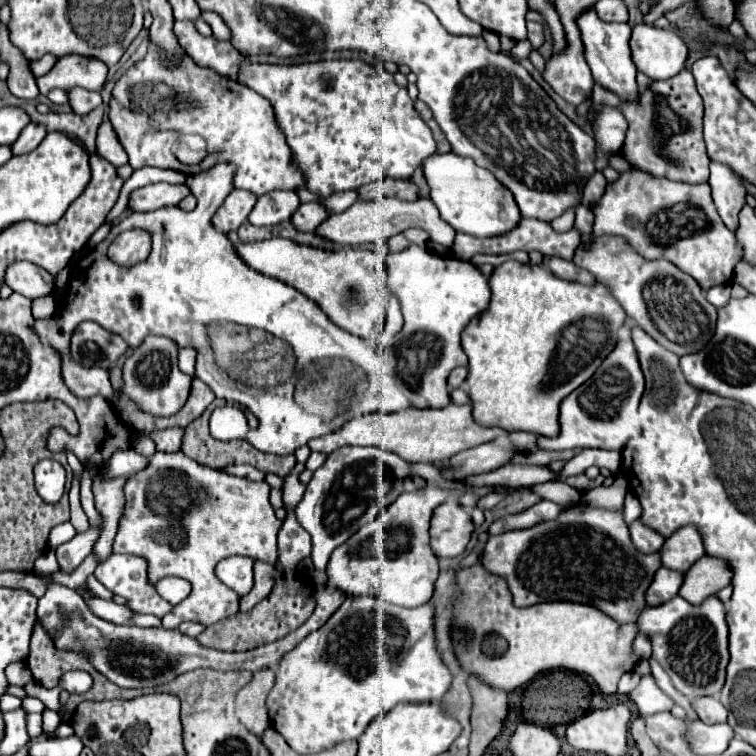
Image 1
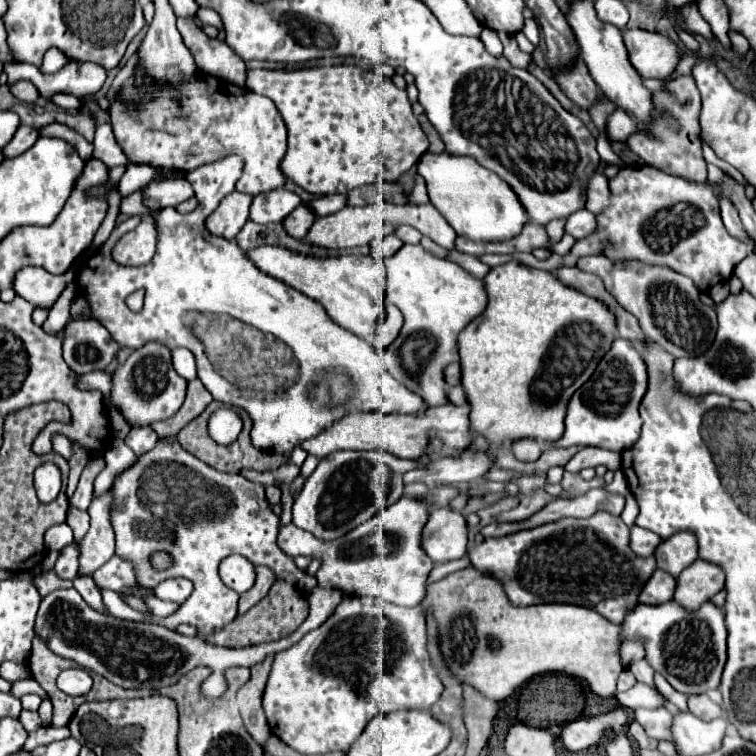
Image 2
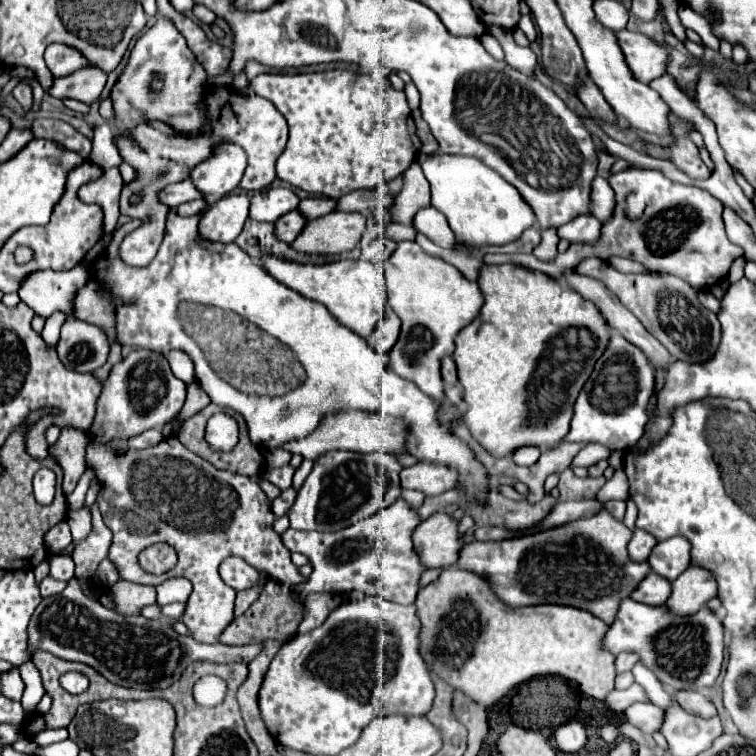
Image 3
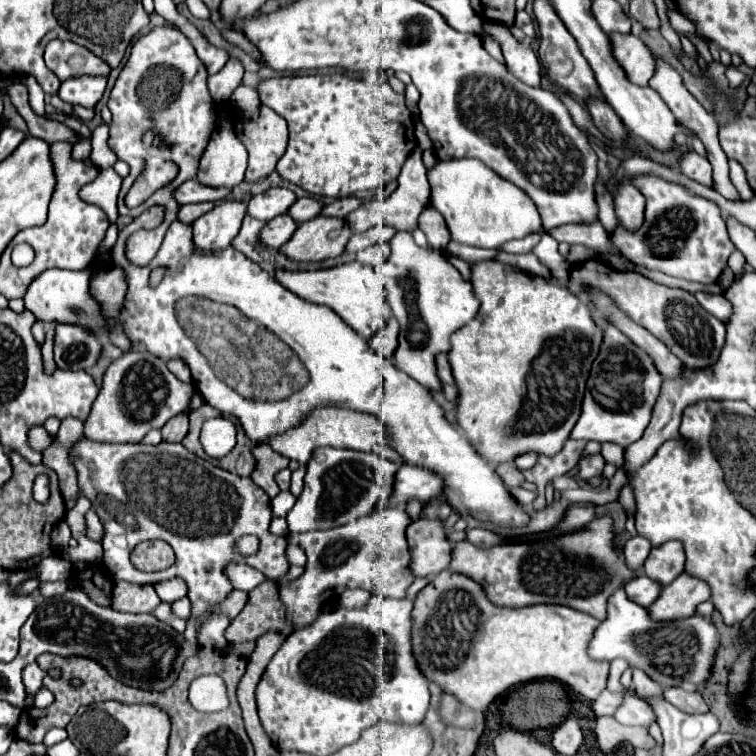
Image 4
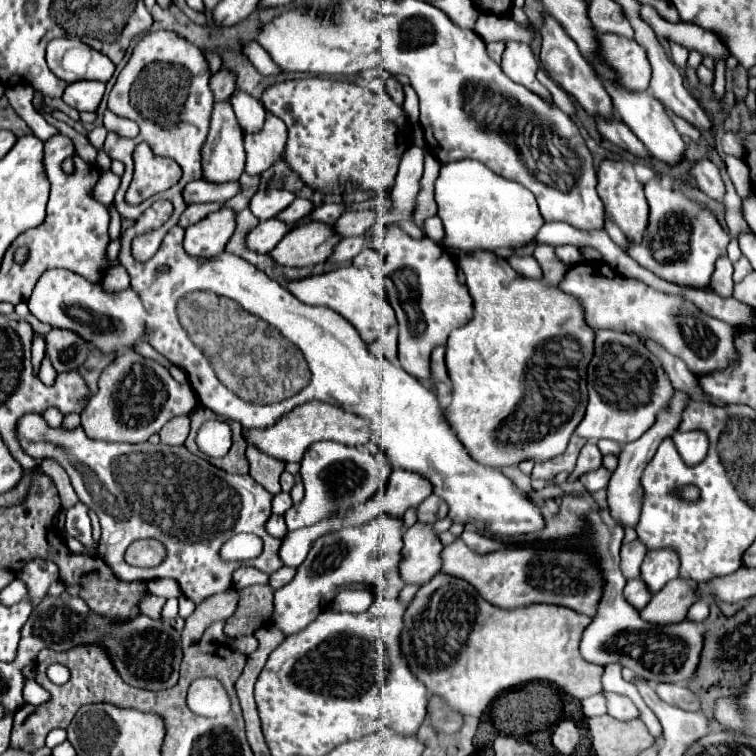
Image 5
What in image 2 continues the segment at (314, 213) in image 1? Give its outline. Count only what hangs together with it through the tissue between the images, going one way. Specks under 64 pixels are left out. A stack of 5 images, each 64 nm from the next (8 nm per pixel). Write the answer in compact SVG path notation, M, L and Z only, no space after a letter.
M300 204L294 212L290 212L290 216L286 216L284 220L284 228L288 236L294 238L304 238L308 228L314 224L316 216L310 212L310 208L306 204Z

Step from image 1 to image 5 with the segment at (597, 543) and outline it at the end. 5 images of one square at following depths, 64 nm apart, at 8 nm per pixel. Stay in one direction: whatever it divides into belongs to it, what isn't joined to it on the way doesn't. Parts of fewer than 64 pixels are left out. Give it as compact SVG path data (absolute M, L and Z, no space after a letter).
M458 538L442 550L442 572L466 580L484 600L508 610L530 606L534 602L546 602L594 616L596 604L602 596L602 576L592 566L592 558L568 550L522 548L476 554L470 552Z

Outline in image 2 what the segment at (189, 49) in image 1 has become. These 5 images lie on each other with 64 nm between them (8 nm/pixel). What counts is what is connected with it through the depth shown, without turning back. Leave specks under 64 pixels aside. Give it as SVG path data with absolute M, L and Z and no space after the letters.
M178 18L178 32L184 38L186 48L192 52L198 68L210 76L218 76L230 84L246 86L246 66L232 54L226 42L208 38L192 18Z

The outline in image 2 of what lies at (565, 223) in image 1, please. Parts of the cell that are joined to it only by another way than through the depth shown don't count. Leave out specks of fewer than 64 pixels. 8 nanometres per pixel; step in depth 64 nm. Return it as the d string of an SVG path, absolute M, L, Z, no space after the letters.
M558 220L558 222L550 222L546 226L546 234L550 236L550 244L556 244L564 236L564 222L566 220Z

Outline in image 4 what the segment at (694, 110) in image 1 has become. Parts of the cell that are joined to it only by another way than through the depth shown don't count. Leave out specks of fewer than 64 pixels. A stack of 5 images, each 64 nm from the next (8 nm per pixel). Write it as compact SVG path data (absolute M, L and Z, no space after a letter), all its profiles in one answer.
M688 152L688 154L682 158L680 170L682 170L682 174L686 174L688 178L692 178L692 180L708 186L708 188L712 188L712 184L714 184L714 182L712 182L712 172L710 172L710 162L708 162L704 156L696 154L696 152Z

